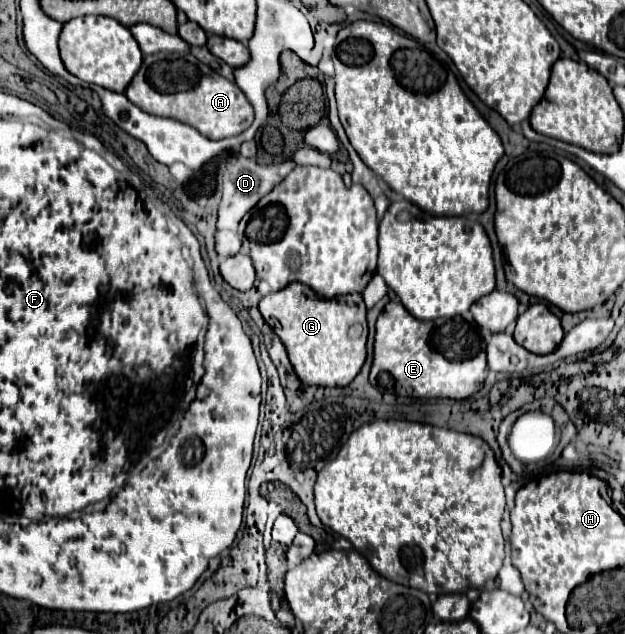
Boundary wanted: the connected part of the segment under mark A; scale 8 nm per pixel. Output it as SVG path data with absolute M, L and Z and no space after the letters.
M161 52L145 56L139 72L127 86L125 96L141 110L155 116L171 116L173 120L197 128L211 140L237 136L253 124L253 108L245 94L233 82L217 76L189 52Z

